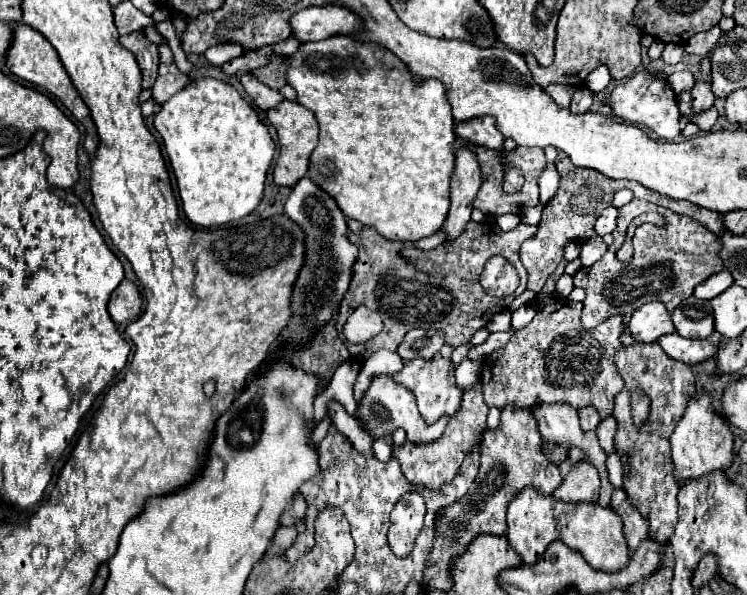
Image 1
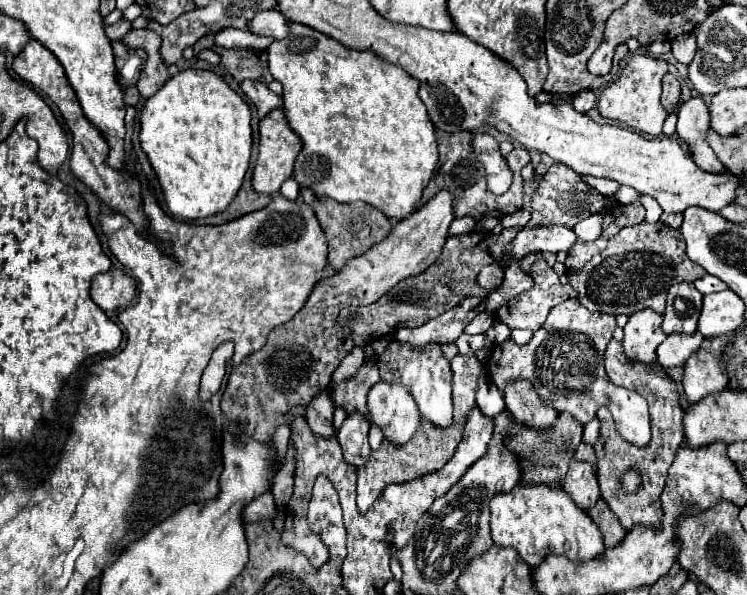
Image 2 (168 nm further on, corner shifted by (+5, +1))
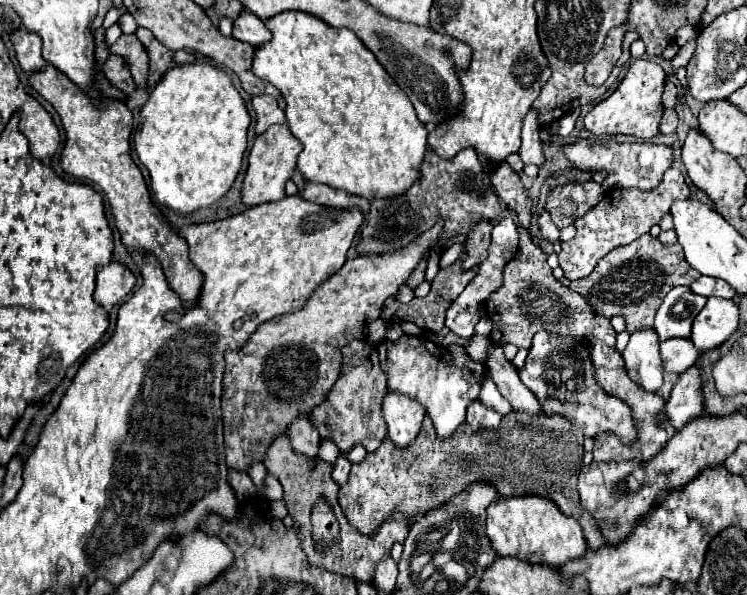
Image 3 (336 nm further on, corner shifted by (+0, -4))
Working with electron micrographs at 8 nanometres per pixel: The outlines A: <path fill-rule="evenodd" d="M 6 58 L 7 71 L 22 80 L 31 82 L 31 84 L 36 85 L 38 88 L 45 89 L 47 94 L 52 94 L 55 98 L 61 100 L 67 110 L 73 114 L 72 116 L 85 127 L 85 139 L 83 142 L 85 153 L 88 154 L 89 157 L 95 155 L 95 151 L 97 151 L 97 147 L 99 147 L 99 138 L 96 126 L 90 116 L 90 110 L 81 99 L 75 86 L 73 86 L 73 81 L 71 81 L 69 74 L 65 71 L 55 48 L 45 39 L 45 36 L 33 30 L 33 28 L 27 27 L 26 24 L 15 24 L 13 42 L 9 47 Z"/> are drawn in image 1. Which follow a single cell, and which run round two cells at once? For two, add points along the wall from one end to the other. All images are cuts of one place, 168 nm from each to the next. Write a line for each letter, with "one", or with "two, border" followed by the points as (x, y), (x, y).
A: one

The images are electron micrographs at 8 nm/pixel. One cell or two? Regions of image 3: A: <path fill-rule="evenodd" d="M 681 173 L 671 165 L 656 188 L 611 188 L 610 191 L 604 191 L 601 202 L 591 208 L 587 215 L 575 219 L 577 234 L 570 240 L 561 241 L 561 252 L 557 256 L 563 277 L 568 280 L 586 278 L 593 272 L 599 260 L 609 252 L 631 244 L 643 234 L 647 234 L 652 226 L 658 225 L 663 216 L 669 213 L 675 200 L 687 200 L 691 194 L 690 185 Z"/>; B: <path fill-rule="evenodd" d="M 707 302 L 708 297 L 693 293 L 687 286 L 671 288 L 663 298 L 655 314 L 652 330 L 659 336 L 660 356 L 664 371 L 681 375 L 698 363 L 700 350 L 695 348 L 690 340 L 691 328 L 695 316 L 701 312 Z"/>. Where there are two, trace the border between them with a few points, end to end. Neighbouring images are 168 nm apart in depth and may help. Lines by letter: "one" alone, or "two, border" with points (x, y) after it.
A: one
B: two, border (689, 339), (674, 337), (660, 341)

